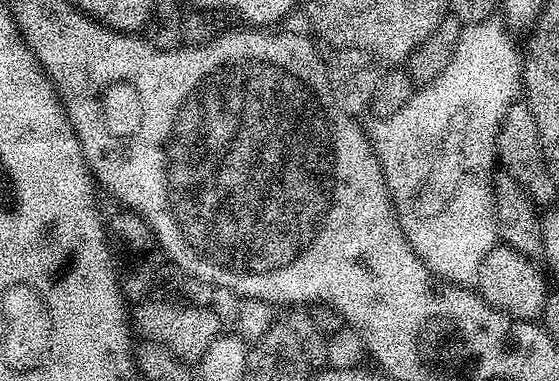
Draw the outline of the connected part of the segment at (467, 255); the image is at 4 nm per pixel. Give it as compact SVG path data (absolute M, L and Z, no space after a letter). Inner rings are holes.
M492 17L480 23L468 23L460 30L459 40L453 49L453 57L449 57L449 65L445 65L441 77L437 77L431 83L424 83L415 92L415 96L393 117L377 117L371 115L362 120L361 126L367 132L367 140L373 145L373 149L379 158L381 169L385 173L387 188L391 194L391 201L395 204L395 214L399 216L399 224L409 241L409 245L421 257L421 261L436 277L445 279L449 283L471 285L478 280L481 261L497 245L497 228L495 225L495 189L493 186L493 172L497 167L497 144L499 141L499 127L511 104L520 98L523 91L523 59L521 51L515 48L511 40L512 32L502 18Z

